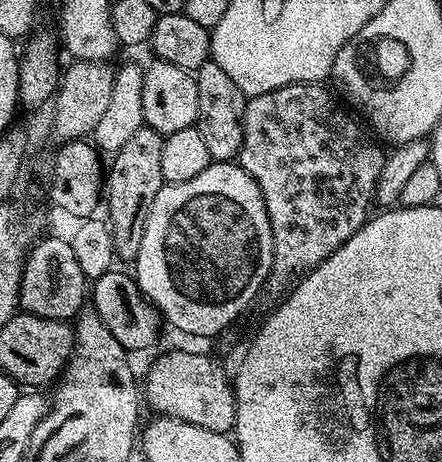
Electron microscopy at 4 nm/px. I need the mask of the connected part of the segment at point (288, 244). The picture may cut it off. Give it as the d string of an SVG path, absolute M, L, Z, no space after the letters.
M291 83L270 93L253 95L244 105L244 136L238 162L254 177L270 217L272 272L268 275L266 295L268 291L272 301L287 295L309 271L341 247L368 222L374 207L385 152L380 151L381 144L359 122L356 124L340 108L341 100L337 99L320 83Z

